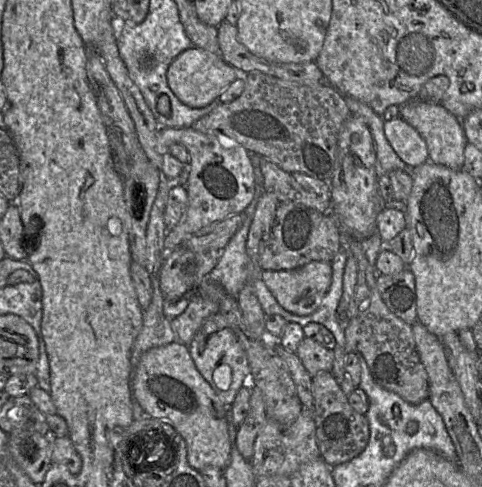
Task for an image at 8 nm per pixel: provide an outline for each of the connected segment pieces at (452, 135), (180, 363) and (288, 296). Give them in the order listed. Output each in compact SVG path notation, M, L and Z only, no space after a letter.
M420 97L408 100L401 106L400 117L414 127L426 142L429 161L453 170L462 169L466 138L462 121L446 110L439 102Z
M174 341L153 347L141 355L133 384L134 397L151 417L170 421L187 445L189 465L201 471L206 466L224 470L231 457L227 411L216 391L197 369L188 346Z
M311 261L292 270L264 270L262 279L288 312L306 316L317 310L332 281L332 265Z

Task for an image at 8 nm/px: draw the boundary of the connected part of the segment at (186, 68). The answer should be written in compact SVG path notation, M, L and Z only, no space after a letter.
M192 48L181 53L167 71L167 83L180 102L190 108L204 108L218 99L220 94L239 75L221 56L200 48Z

